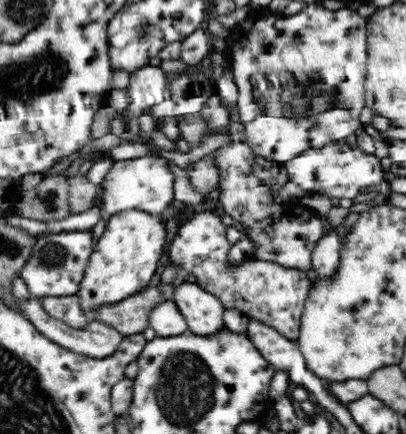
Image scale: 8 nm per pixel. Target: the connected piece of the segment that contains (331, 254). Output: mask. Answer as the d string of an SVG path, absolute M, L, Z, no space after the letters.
M324 231L312 251L311 266L318 276L329 277L339 265L340 239L336 231Z

